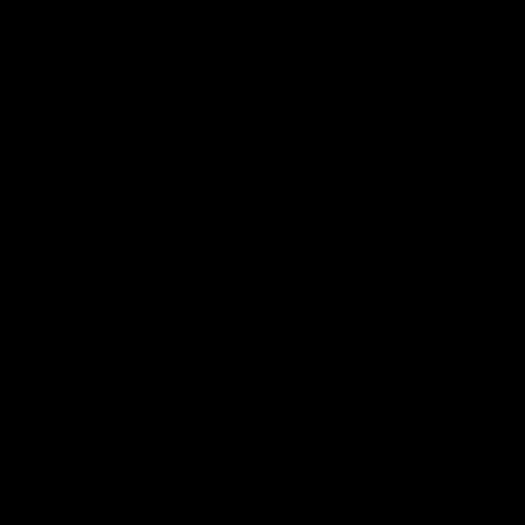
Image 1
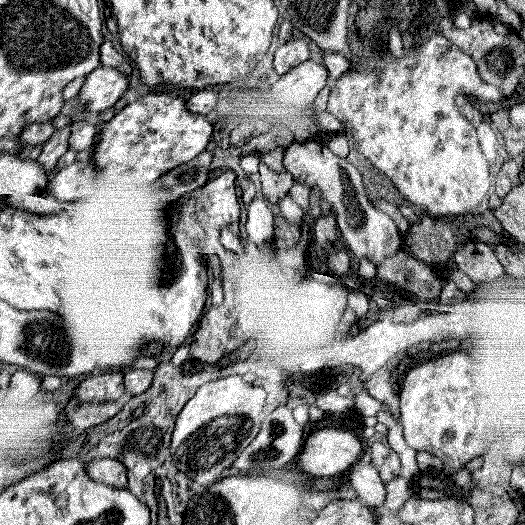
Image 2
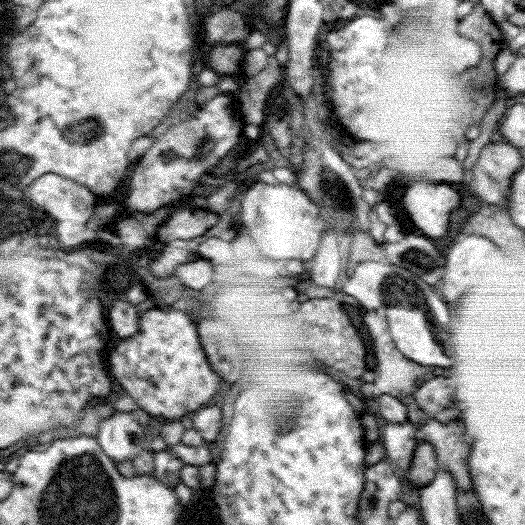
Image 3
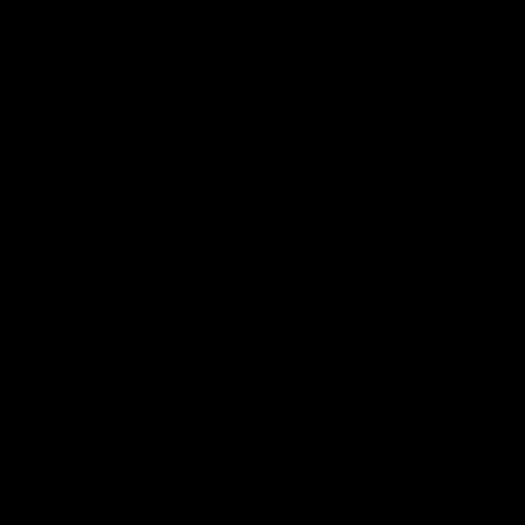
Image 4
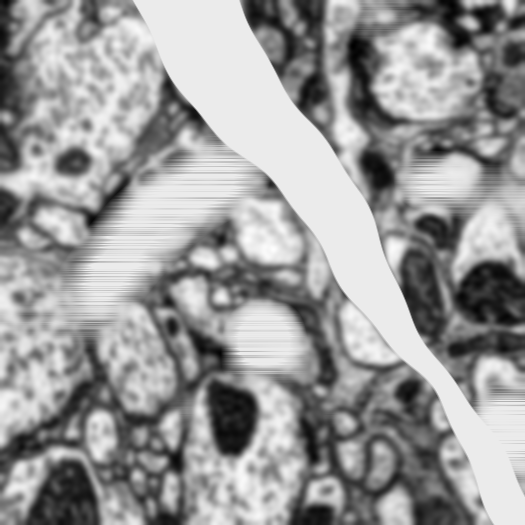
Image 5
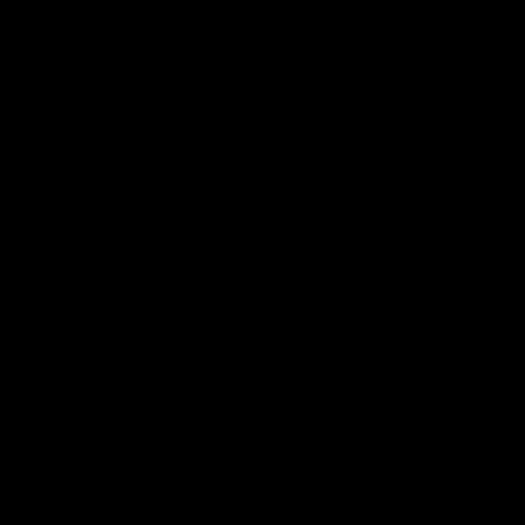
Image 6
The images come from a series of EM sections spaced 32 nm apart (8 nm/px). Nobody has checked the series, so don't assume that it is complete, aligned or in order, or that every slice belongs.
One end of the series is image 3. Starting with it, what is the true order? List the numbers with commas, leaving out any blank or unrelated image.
3, 5, 2

